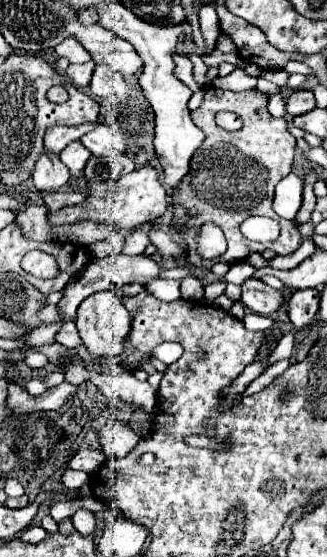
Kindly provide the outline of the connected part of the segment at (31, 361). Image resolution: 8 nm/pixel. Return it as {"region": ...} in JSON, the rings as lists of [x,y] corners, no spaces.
{"region":[[[29,353],[25,357],[25,363],[31,367],[31,369],[45,369],[49,365],[47,357],[43,353]]]}

